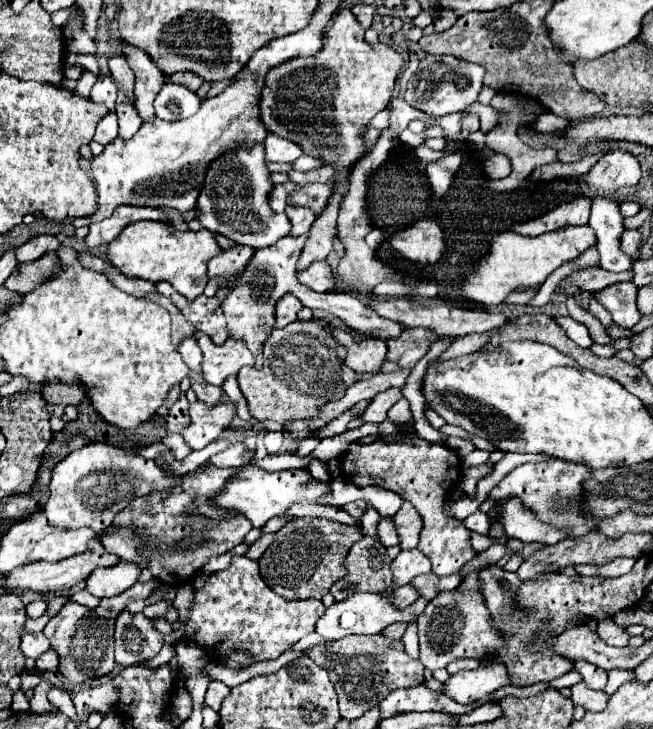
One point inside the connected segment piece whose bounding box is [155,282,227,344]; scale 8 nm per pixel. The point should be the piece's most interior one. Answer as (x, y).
(204, 312)

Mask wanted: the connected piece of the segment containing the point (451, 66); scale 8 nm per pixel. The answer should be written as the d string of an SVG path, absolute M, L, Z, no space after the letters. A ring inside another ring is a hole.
M427 54L421 62L417 72L411 76L405 92L405 100L417 108L423 110L431 116L441 116L441 114L451 114L451 112L461 112L469 104L473 104L483 88L483 78L485 78L485 66L459 60L457 56L433 56Z

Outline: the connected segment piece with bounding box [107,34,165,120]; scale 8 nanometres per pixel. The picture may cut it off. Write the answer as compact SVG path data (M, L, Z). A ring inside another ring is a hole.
M109 34L107 44L117 52L121 52L127 58L131 70L135 72L135 108L139 116L143 120L155 118L153 100L155 100L155 94L159 92L159 86L163 86L165 76L159 72L155 62L147 58L147 54L143 54L141 48L125 42L123 38L115 38L113 34Z

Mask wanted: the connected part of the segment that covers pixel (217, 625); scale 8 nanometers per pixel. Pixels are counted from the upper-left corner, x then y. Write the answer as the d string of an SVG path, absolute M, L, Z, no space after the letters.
M233 556L231 566L227 570L211 574L211 578L207 580L207 586L203 586L203 590L195 592L195 604L193 604L189 622L185 626L185 636L201 646L207 646L209 652L215 650L219 654L229 654L239 648L239 650L253 654L255 660L269 660L269 658L277 658L279 654L289 650L297 640L311 634L315 630L315 622L323 616L323 612L325 612L325 606L321 600L311 598L311 600L289 602L289 600L277 596L261 580L255 560Z

